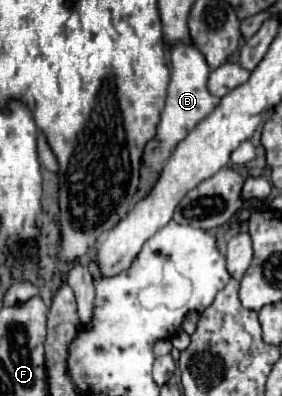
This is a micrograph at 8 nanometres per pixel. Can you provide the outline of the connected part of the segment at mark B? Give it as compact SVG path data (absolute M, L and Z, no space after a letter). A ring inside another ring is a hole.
M175 44L169 50L171 58L171 80L169 80L169 90L167 90L167 102L161 114L161 122L157 126L157 134L151 142L147 142L143 150L143 166L141 166L141 180L139 180L139 192L141 198L149 194L149 190L155 186L159 172L175 146L203 120L207 118L215 106L219 104L219 98L211 96L207 90L207 78L209 78L209 66L203 58L203 54L195 46L185 46L185 44ZM147 188L147 192L145 192Z

